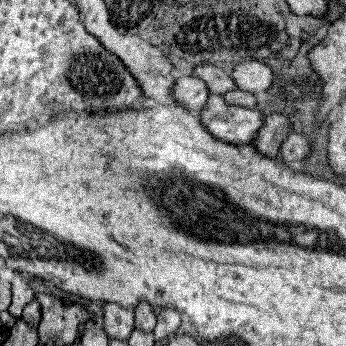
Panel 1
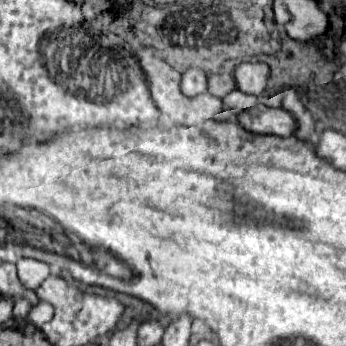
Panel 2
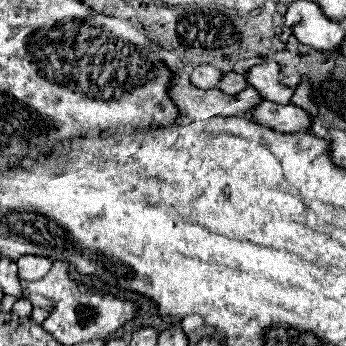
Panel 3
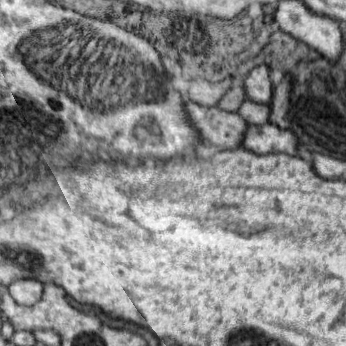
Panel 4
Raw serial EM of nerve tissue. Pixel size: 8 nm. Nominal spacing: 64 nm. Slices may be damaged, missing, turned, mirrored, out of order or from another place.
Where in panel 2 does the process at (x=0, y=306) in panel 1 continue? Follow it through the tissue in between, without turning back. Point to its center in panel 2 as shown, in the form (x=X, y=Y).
(x=22, y=306)

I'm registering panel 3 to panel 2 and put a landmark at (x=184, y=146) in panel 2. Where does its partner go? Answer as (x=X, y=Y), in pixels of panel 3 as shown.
(x=181, y=139)

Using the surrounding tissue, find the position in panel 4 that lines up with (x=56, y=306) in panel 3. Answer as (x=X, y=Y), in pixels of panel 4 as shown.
(x=51, y=336)

